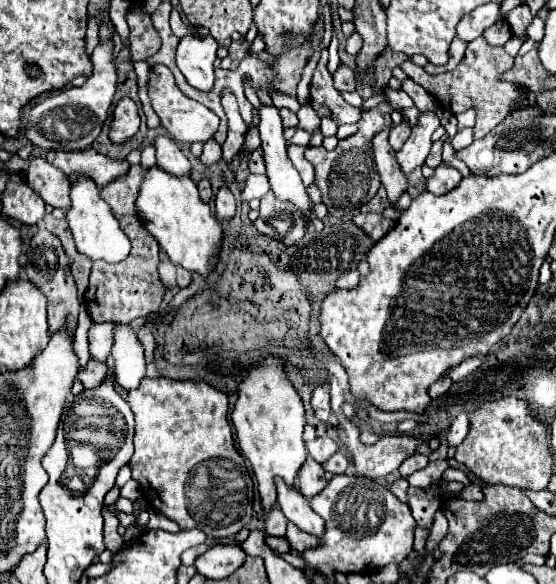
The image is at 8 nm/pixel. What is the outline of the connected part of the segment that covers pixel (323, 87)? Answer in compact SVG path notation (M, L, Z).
M323 50L311 82L311 106L321 118L327 116L337 124L355 124L361 120L363 110L347 104L341 98L341 94L335 90L331 74L327 70L327 60L329 60L329 54L327 50Z

